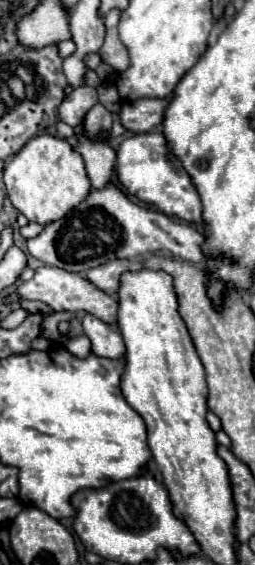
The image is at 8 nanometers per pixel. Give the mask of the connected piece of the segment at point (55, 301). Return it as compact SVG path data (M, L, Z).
M43 265L43 267L39 267L35 271L35 277L31 281L23 283L17 289L17 295L21 299L39 299L39 301L45 301L53 311L67 309L67 311L85 311L85 313L91 313L97 319L105 321L109 327L113 327L117 323L117 309L119 309L117 299L111 297L111 295L107 295L105 291L97 289L81 273L71 273L71 271L65 271L65 269L59 269L59 267Z

